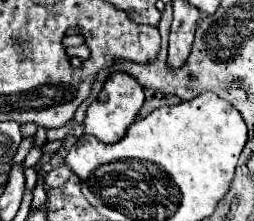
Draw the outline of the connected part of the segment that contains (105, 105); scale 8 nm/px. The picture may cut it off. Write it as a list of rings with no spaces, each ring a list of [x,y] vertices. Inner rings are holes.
[[[115,71],[107,77],[103,89],[99,91],[97,99],[89,105],[87,109],[87,117],[85,117],[85,133],[95,135],[97,139],[101,139],[103,143],[115,143],[117,139],[121,139],[127,131],[127,127],[135,121],[141,105],[145,101],[143,95],[143,87],[137,83],[135,77],[131,77],[125,71]]]

